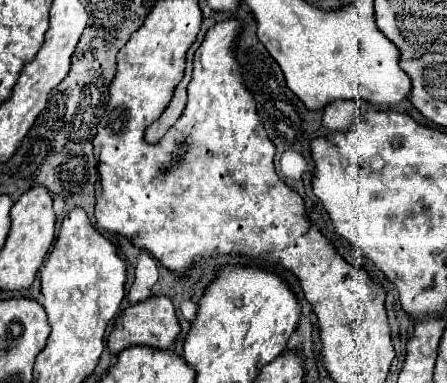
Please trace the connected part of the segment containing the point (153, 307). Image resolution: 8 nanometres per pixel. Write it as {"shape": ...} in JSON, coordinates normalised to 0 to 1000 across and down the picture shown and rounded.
{"shape":[[[345,770],[322,786],[309,786],[304,796],[291,796],[260,828],[255,859],[242,880],[242,906],[251,922],[268,922],[273,911],[295,901],[336,901],[349,911],[376,911],[398,869],[403,869],[403,849],[385,786],[371,770]]]}

